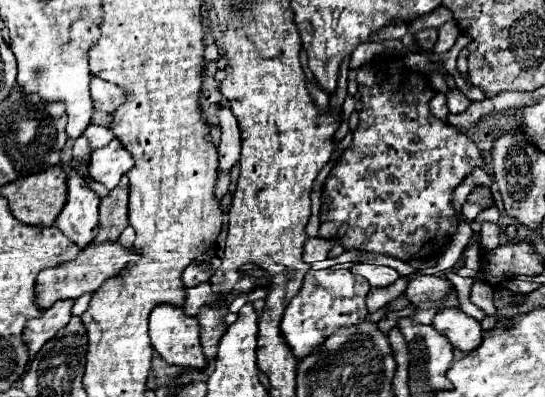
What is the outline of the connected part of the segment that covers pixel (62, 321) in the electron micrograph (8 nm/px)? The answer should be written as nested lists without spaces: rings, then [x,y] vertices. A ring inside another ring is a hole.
[[[60,300],[52,308],[44,310],[40,318],[28,320],[24,328],[24,340],[28,344],[30,358],[34,358],[34,354],[40,350],[40,346],[44,346],[46,340],[50,340],[62,326],[68,324],[72,316],[72,306],[74,300]]]

